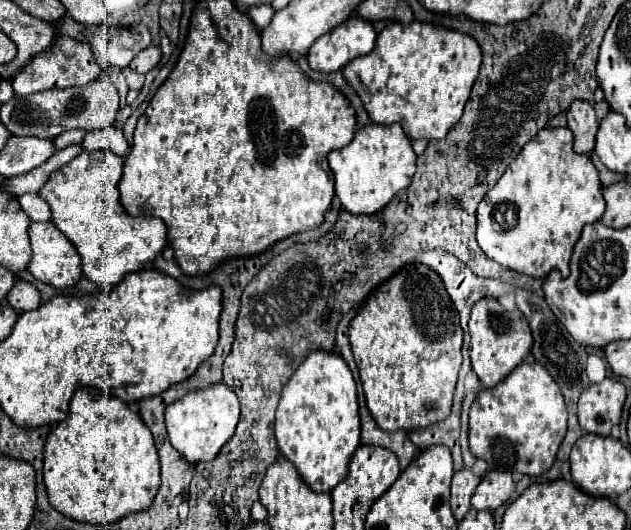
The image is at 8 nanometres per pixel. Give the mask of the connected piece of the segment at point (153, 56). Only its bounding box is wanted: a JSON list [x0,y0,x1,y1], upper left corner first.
[131,45,161,73]

